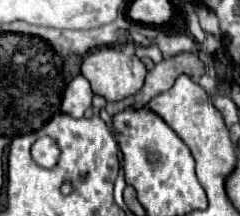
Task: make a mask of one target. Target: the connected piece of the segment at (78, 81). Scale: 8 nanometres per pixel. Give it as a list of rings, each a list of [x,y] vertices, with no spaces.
[[[77,75],[65,89],[61,111],[71,117],[81,119],[85,111],[91,107],[91,99],[93,99],[93,91],[89,87],[89,81],[83,75]]]

